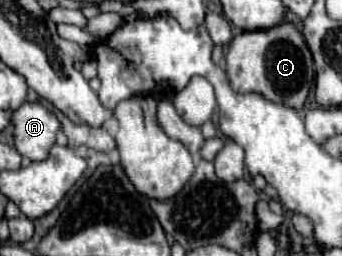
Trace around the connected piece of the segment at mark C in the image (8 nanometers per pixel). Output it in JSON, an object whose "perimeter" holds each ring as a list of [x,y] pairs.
{"perimeter":[[[281,22],[269,30],[239,32],[227,48],[225,72],[235,92],[261,92],[265,98],[293,110],[303,108],[315,76],[311,52],[291,22]]]}

